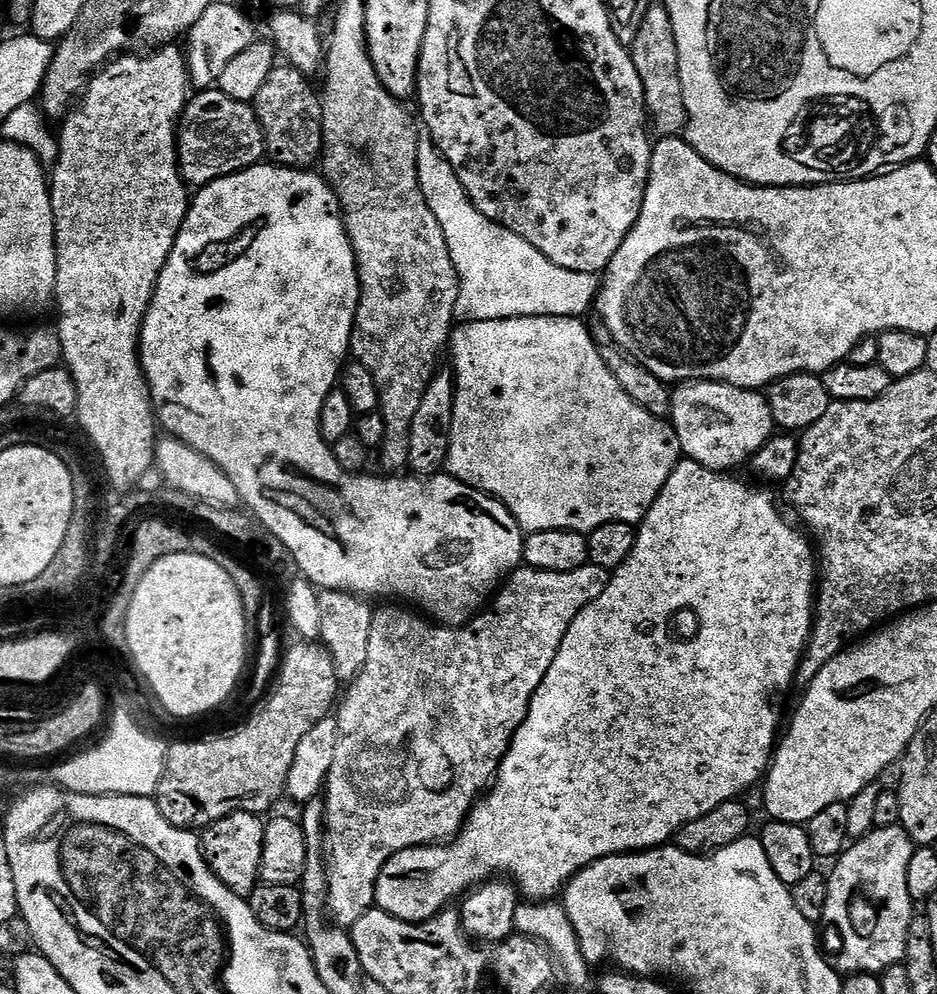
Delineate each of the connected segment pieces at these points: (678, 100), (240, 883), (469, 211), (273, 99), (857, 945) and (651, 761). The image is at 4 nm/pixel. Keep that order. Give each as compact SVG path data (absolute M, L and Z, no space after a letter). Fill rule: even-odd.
M654 2L638 26L638 38L634 38L630 51L634 70L642 78L644 106L650 117L651 127L657 137L680 136L688 126L686 98L682 98L682 74L678 62L678 42L674 38L674 22L662 2Z
M232 812L226 818L209 824L202 832L204 860L208 869L234 894L251 897L256 885L261 883L262 846L265 821L255 812Z
M426 130L421 131L418 142L418 182L422 186L422 198L426 198L426 206L434 210L434 218L438 218L442 234L446 234L446 246L450 250L450 258L460 279L456 303L457 321L508 320L511 316L584 318L591 308L593 311L600 295L601 277L594 272L575 272L566 270L562 266L554 266L554 262L550 262L546 254L534 250L534 246L530 246L526 238L483 216L466 194L462 182L458 182L458 174L454 174L450 162L446 162L446 158L432 143L432 136Z
M291 66L273 68L262 90L258 90L254 107L264 130L267 155L285 166L312 166L321 159L324 150L322 134L321 93L312 89L312 80Z
M899 826L890 828L875 827L871 832L859 837L840 853L836 864L828 876L828 897L824 920L832 923L844 939L844 953L834 960L841 973L870 972L879 974L890 966L901 963L906 954L910 926L914 919L914 902L910 890L906 890L906 870L914 851L912 839L906 830Z
M681 459L670 478L666 478L662 494L658 494L654 506L650 506L640 521L630 558L626 558L621 568L615 569L606 590L602 590L590 606L583 608L578 618L574 618L570 630L566 630L566 638L562 638L562 646L558 646L558 654L554 654L554 662L550 662L550 670L546 670L546 678L542 678L530 702L528 717L522 726L518 726L486 795L477 800L468 821L451 842L407 848L386 861L376 883L375 907L394 918L429 920L445 911L451 900L459 901L477 884L485 883L497 874L511 877L525 897L548 902L555 897L552 895L556 891L557 895L572 877L594 861L617 856L620 852L642 852L667 845L682 826L694 822L694 818L702 818L702 814L710 814L710 810L722 806L722 802L743 797L747 788L755 784L757 787L763 781L778 743L776 727L780 724L780 716L776 713L776 695L786 695L792 683L797 683L800 659L804 657L812 633L818 552L813 541L776 509L766 489L755 488L732 475L736 474Z

